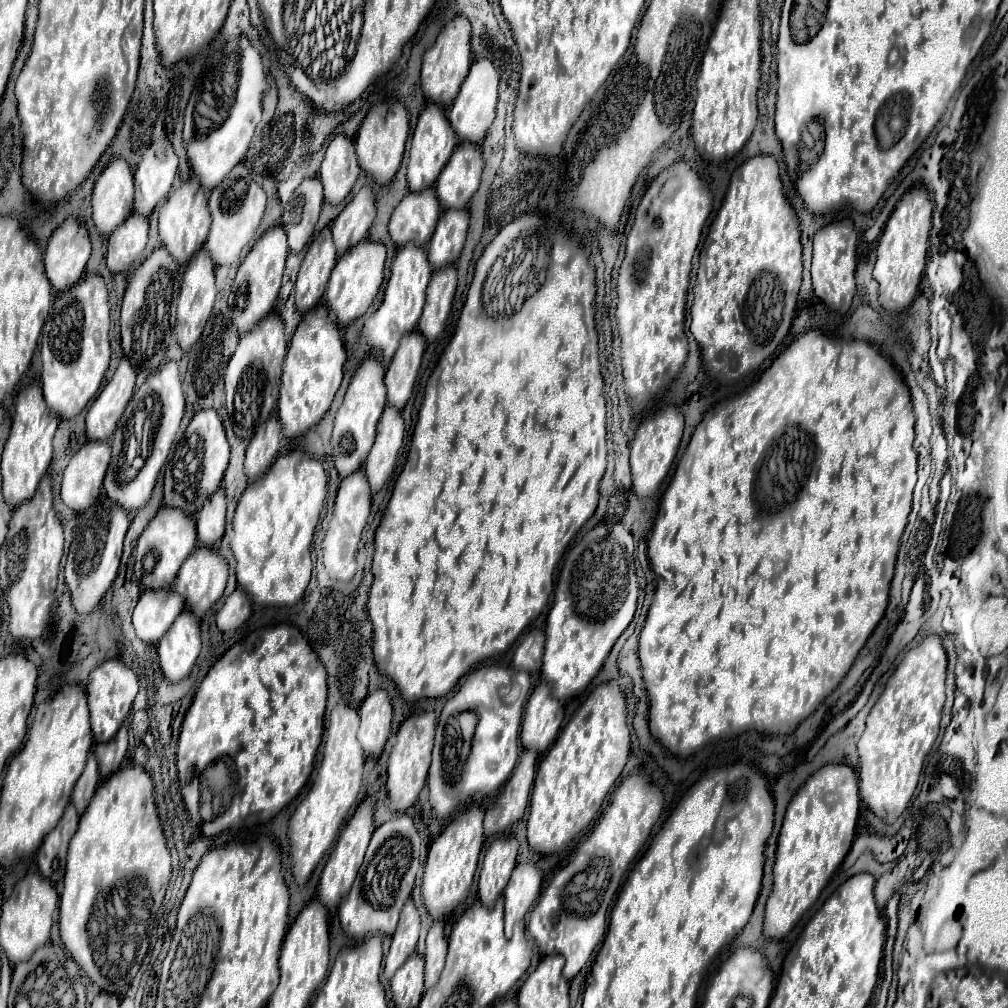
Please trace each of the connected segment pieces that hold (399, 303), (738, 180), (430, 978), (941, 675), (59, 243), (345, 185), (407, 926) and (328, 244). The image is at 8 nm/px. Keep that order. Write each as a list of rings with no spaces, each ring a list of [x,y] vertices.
[[[404,244],[394,262],[392,262],[392,274],[390,280],[386,284],[386,292],[384,292],[384,300],[382,306],[372,314],[372,318],[364,324],[362,334],[370,340],[374,350],[382,350],[382,358],[384,362],[390,362],[396,348],[398,348],[398,340],[400,336],[404,336],[404,332],[412,332],[412,328],[416,328],[418,318],[422,314],[422,306],[424,306],[424,292],[428,286],[428,280],[432,276],[432,266],[428,264],[428,252],[416,244]]]
[[[754,156],[732,172],[722,208],[716,214],[700,254],[700,268],[694,286],[690,332],[702,348],[702,362],[712,376],[738,378],[756,368],[784,340],[796,308],[802,282],[800,224],[794,208],[782,192],[778,162],[772,156]]]
[[[442,918],[434,920],[434,924],[426,936],[426,956],[424,956],[424,960],[426,960],[426,988],[436,984],[436,980],[440,978],[440,972],[444,968],[446,950],[448,950],[448,942],[444,938],[444,926],[446,926],[446,922]]]
[[[932,634],[926,636],[916,648],[908,650],[902,662],[896,666],[894,674],[886,682],[884,692],[880,694],[878,702],[868,714],[866,720],[866,730],[858,742],[858,752],[860,752],[860,796],[866,802],[866,806],[892,824],[908,806],[916,784],[920,780],[922,764],[926,754],[930,752],[932,744],[938,738],[940,730],[940,714],[946,702],[946,650],[942,648],[940,636]]]
[[[68,216],[52,234],[44,262],[46,276],[52,286],[62,292],[76,284],[84,276],[84,268],[90,256],[90,238],[86,226],[74,216]]]
[[[344,134],[334,136],[326,148],[326,154],[320,166],[324,198],[330,204],[340,204],[350,194],[358,174],[360,174],[360,166],[356,160],[354,142]]]
[[[408,898],[400,912],[400,922],[392,936],[392,946],[384,960],[384,976],[386,978],[392,978],[394,972],[400,968],[400,964],[414,952],[418,934],[420,934],[420,916],[418,916],[418,910],[416,910],[412,898]]]
[[[326,226],[314,236],[298,272],[294,292],[296,292],[296,308],[300,312],[308,312],[312,306],[320,302],[334,264],[336,264],[336,248],[332,242],[332,232]]]

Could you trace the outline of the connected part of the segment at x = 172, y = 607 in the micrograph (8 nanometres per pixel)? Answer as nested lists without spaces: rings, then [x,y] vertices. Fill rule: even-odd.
[[[146,590],[132,614],[132,624],[140,640],[156,644],[184,610],[184,598],[174,590]]]

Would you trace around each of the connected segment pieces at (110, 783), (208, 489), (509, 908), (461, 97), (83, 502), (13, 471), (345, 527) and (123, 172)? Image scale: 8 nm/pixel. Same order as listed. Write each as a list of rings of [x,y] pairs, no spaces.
[[[128,766],[114,772],[100,782],[86,812],[80,816],[76,834],[68,846],[64,890],[60,894],[60,936],[64,948],[82,966],[86,976],[100,986],[100,990],[124,996],[132,982],[132,964],[96,964],[92,956],[92,940],[88,940],[88,916],[92,916],[92,904],[100,892],[108,892],[112,884],[120,880],[132,880],[132,876],[156,876],[156,880],[144,880],[152,900],[162,904],[170,882],[170,850],[158,820],[154,802],[154,782],[150,774],[140,766]]]
[[[200,410],[194,414],[192,422],[186,428],[188,434],[198,434],[204,440],[204,464],[202,464],[202,478],[200,478],[200,500],[206,500],[220,488],[224,470],[230,458],[230,446],[222,428],[222,418],[216,410]]]
[[[520,862],[512,870],[512,876],[508,880],[508,886],[504,890],[506,900],[506,936],[512,936],[512,926],[516,922],[522,922],[536,898],[540,896],[542,888],[542,874],[540,870],[530,862]]]
[[[480,58],[470,66],[470,72],[452,104],[450,110],[450,124],[456,132],[456,136],[460,140],[466,142],[474,142],[480,144],[494,120],[494,110],[496,110],[496,100],[498,100],[498,82],[500,82],[500,72],[498,72],[498,64],[488,60],[488,58]]]
[[[86,442],[70,460],[62,478],[62,502],[74,512],[84,512],[96,500],[110,464],[110,442]]]
[[[30,384],[16,396],[16,410],[12,416],[12,428],[2,452],[2,494],[6,504],[20,506],[24,500],[32,498],[40,478],[46,474],[52,458],[52,438],[56,432],[60,418],[50,414],[42,388],[38,384]]]
[[[362,468],[352,472],[350,476],[346,476],[340,482],[336,504],[334,504],[334,514],[332,514],[332,520],[328,524],[328,532],[322,540],[324,566],[330,574],[330,578],[334,578],[334,580],[348,582],[348,580],[352,580],[352,576],[356,572],[354,556],[356,556],[356,548],[358,548],[358,542],[360,542],[360,534],[362,534],[362,530],[366,526],[366,520],[368,520],[368,514],[370,514],[370,500],[372,500],[372,494],[370,494],[368,480],[366,480]]]
[[[112,160],[96,178],[92,190],[92,220],[104,236],[120,226],[132,212],[134,204],[134,174],[126,160]]]

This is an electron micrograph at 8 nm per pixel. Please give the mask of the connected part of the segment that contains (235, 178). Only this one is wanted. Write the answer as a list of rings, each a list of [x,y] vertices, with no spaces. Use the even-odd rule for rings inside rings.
[[[244,162],[232,168],[232,172],[218,184],[210,194],[210,214],[212,214],[212,226],[206,240],[206,248],[214,260],[214,264],[232,264],[240,258],[240,252],[244,246],[248,246],[258,230],[258,224],[262,220],[264,208],[266,208],[266,194],[264,190],[250,178],[248,168]]]

